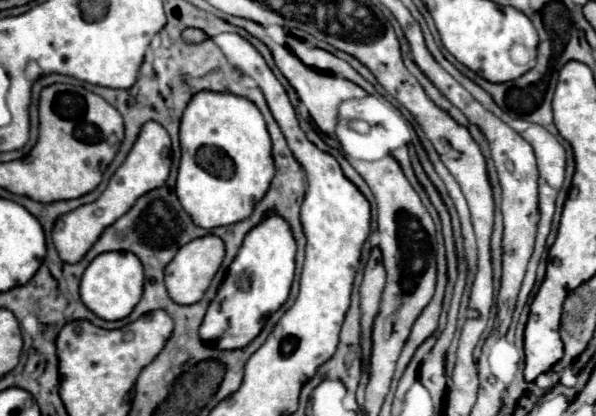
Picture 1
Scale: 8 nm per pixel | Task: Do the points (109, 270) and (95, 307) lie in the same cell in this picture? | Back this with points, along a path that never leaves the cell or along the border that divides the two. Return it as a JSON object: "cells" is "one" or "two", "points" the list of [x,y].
{"cells":"one","points":[[114,292]]}

